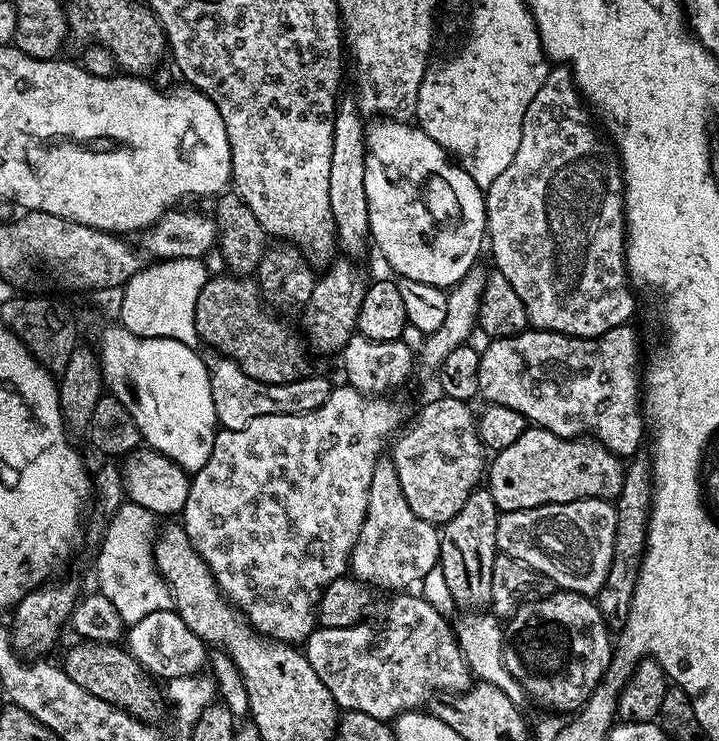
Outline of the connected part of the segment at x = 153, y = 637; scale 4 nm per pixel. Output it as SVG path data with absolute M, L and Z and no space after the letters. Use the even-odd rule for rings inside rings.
M172 608L146 614L142 622L131 624L126 632L126 647L145 672L164 682L197 675L209 663L210 652L204 640L198 638L198 634L194 634L194 630L190 630L190 626L186 626L186 622L182 622L182 618Z

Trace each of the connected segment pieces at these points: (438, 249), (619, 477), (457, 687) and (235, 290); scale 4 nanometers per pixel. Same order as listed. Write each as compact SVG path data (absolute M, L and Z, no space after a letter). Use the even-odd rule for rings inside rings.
M391 118L377 119L367 125L364 141L368 147L366 150L366 202L370 210L370 226L368 230L374 248L377 248L384 255L385 262L397 272L397 274L395 273L397 277L413 280L414 282L426 282L430 286L445 290L459 284L460 279L471 268L477 267L479 260L476 259L480 256L480 247L485 247L486 244L488 212L484 208L485 189L478 187L474 182L474 178L470 178L470 174L466 174L466 170L460 167L453 157L448 155L448 151L442 146L438 146L438 142L434 142L434 138L430 138L430 134L426 134L415 123Z
M530 426L506 450L491 457L486 468L486 487L500 512L590 498L615 501L622 490L625 467L625 461L599 440L562 438L545 428Z
M412 594L393 595L396 597L392 600L392 628L375 628L369 622L361 622L345 628L317 627L308 635L308 661L310 666L314 666L314 674L322 678L326 690L330 690L337 708L370 714L388 722L394 714L419 709L423 705L420 703L435 692L459 694L472 687L474 677L460 654L460 645L456 642L453 627L447 624L446 616L420 594L408 595Z
M232 274L223 275L224 276L213 275L211 278L209 278L209 280L206 282L206 286L202 286L202 294L198 294L198 306L194 310L194 322L196 323L196 329L198 330L201 341L203 341L205 345L208 343L214 351L220 352L216 354L219 354L221 357L223 357L223 359L233 360L233 362L235 362L236 365L240 367L240 369L242 369L247 376L254 378L257 380L257 382L259 382L259 384L289 384L290 382L298 382L302 378L313 375L314 368L312 368L311 362L308 361L308 356L310 357L309 349L306 347L305 341L298 335L297 329L295 332L290 325L283 324L283 322L276 317L279 315L277 315L275 311L270 310L267 303L262 302L262 297L255 283L249 282L249 284L247 284L247 282L244 281L247 279L237 278Z

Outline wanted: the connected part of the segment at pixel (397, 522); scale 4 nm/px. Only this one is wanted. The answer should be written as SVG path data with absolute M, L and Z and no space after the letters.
M391 458L380 459L374 466L374 478L370 478L366 538L354 546L351 575L377 589L408 590L411 584L419 585L430 568L439 563L440 532L437 525L418 518L414 510L410 510L410 502L406 502L402 494L394 462Z

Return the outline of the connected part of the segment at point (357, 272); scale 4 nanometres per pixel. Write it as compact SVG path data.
M336 258L332 263L327 265L325 272L317 279L314 286L314 294L310 294L308 303L303 305L304 312L304 332L302 328L302 336L306 341L307 347L313 353L321 352L324 356L332 356L343 353L346 342L350 342L352 336L357 335L358 329L358 310L362 306L362 298L366 294L370 283L370 276L367 276L362 269L359 268L357 261L352 258Z

